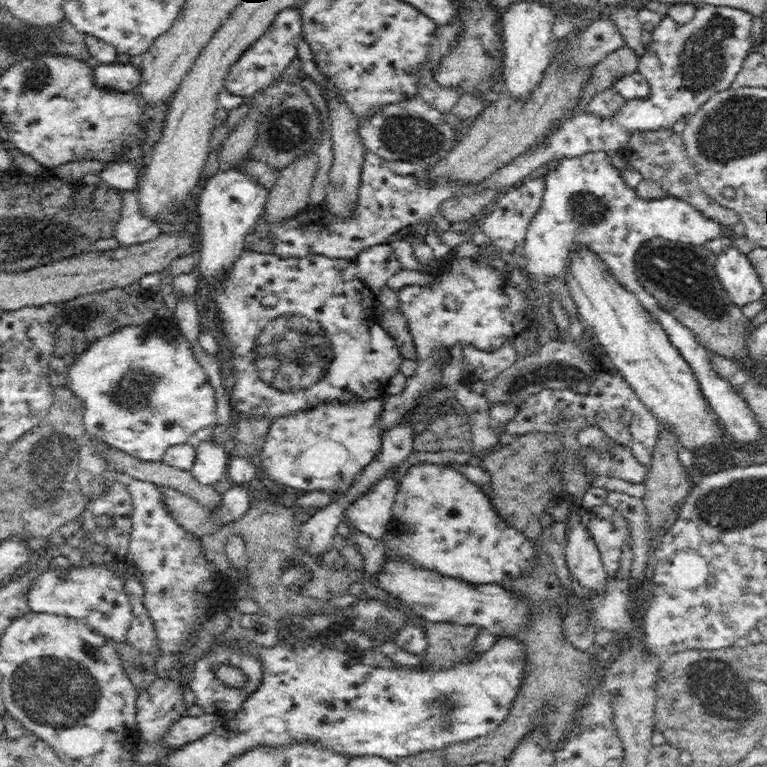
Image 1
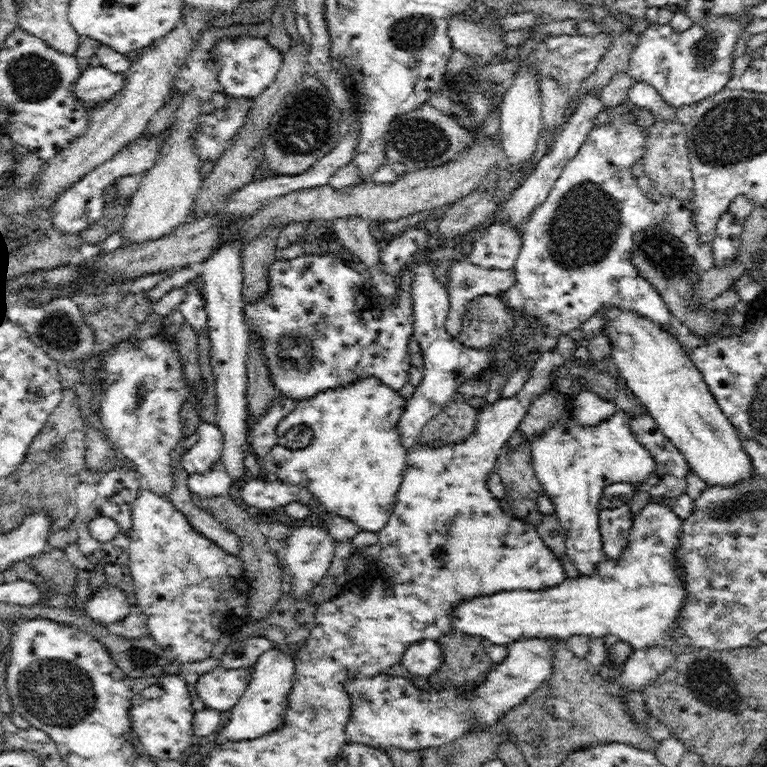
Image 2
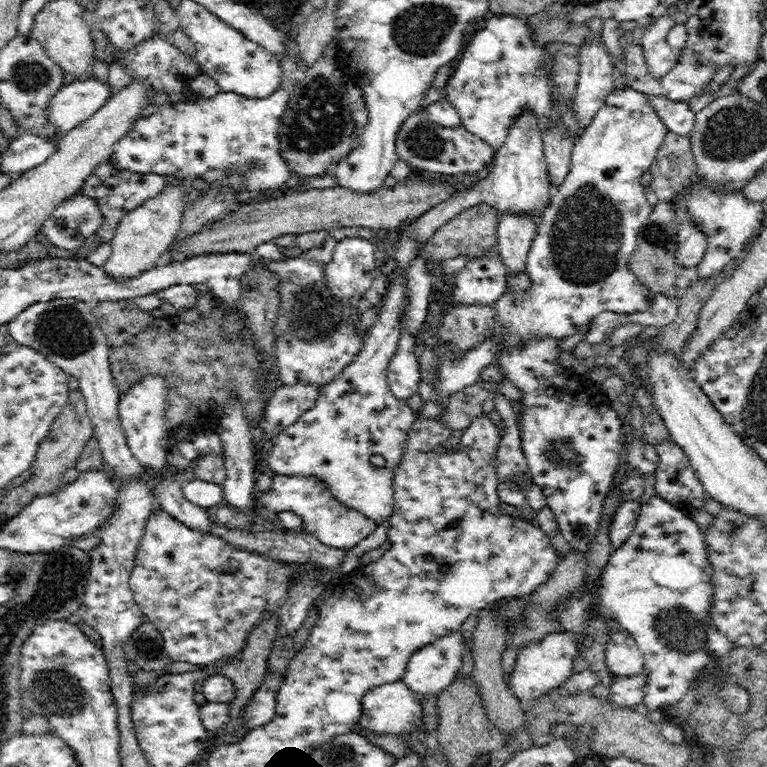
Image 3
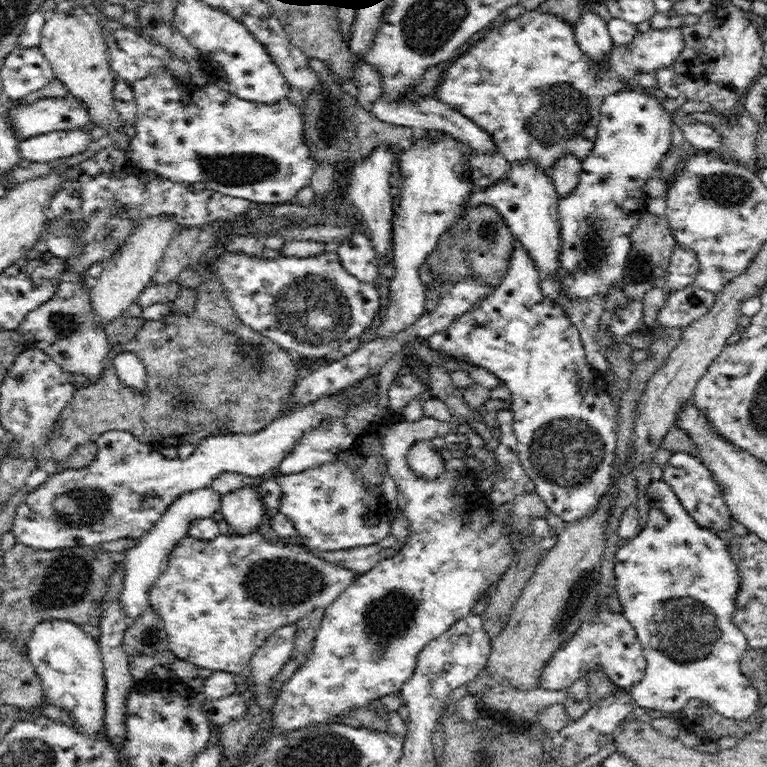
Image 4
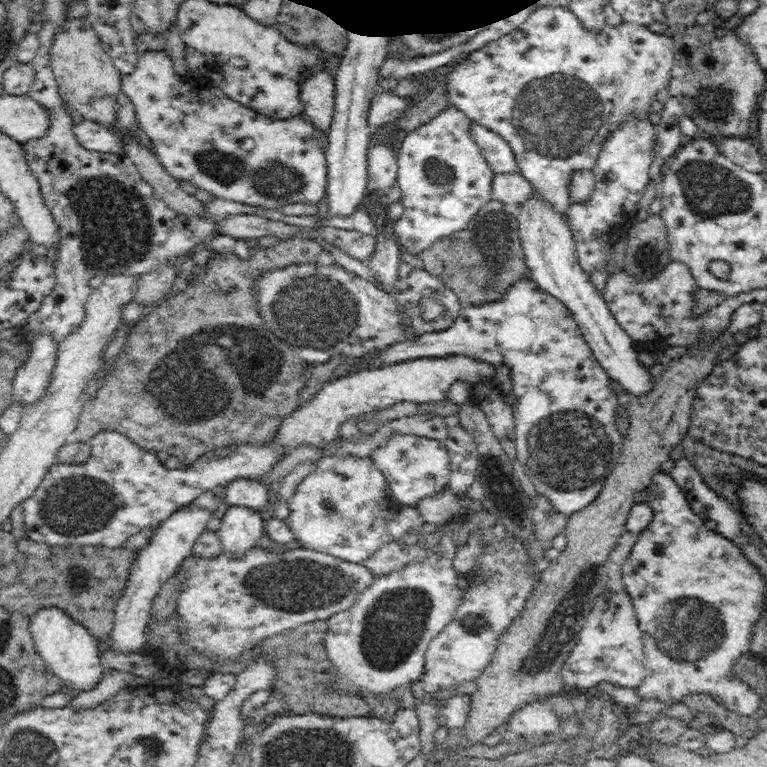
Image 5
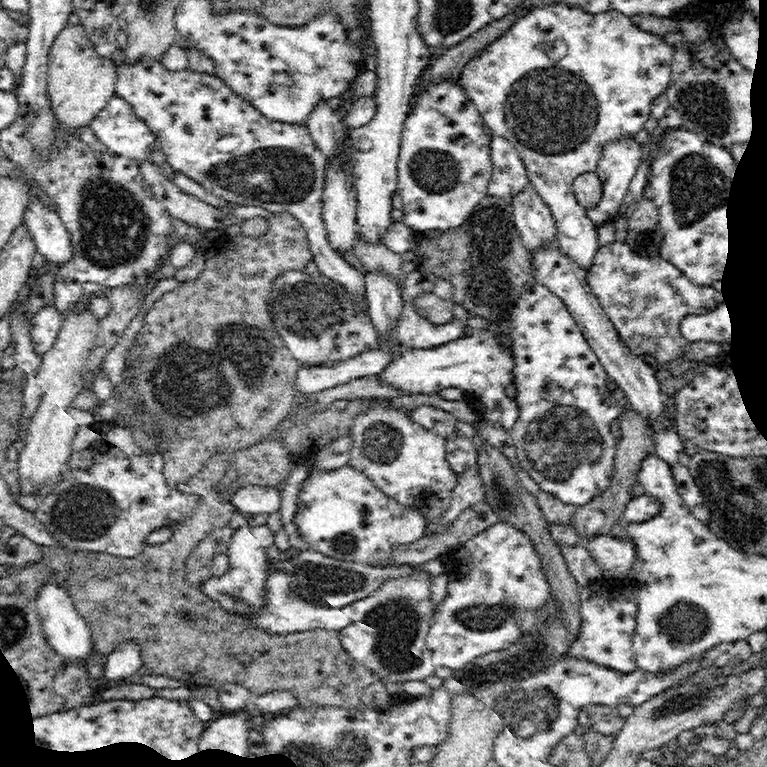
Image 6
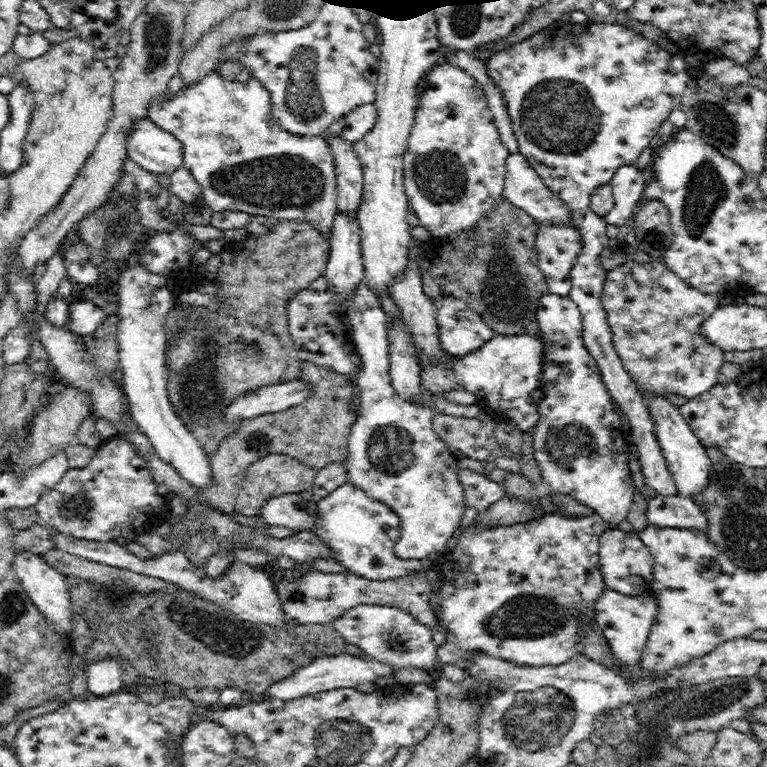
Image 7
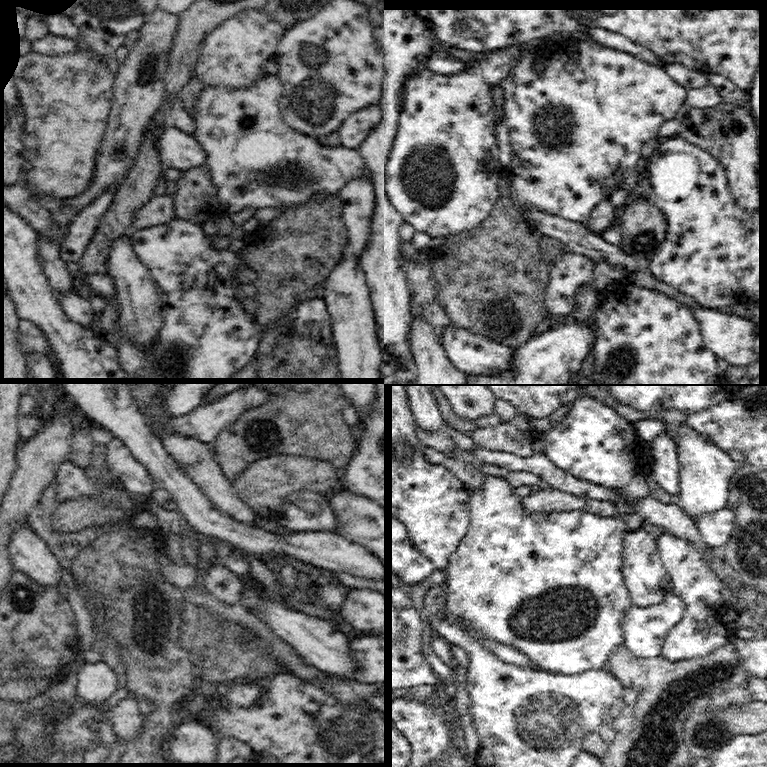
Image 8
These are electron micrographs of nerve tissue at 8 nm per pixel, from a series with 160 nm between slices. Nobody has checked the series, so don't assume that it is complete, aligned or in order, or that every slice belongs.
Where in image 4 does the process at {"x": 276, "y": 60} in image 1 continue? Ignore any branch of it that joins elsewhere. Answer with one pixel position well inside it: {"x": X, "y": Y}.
{"x": 234, "y": 60}

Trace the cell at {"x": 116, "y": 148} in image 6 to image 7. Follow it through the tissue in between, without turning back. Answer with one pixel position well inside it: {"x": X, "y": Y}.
{"x": 159, "y": 153}

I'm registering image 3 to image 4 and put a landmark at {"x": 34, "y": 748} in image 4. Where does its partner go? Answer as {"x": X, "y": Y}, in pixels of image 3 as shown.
{"x": 34, "y": 748}

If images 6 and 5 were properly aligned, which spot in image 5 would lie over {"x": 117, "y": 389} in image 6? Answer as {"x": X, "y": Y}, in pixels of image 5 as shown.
{"x": 124, "y": 395}

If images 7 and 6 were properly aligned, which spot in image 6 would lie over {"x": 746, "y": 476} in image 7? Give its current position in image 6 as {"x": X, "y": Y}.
{"x": 739, "y": 470}

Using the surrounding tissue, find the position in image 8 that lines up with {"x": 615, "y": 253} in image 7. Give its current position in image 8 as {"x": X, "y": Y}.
{"x": 606, "y": 262}

